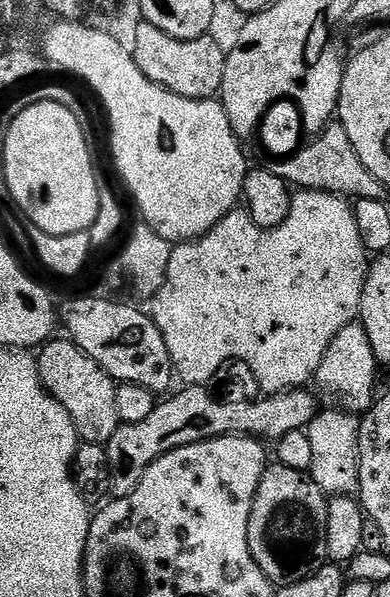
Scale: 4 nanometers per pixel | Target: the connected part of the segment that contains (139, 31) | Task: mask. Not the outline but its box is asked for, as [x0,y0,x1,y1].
[134,19,227,101]

